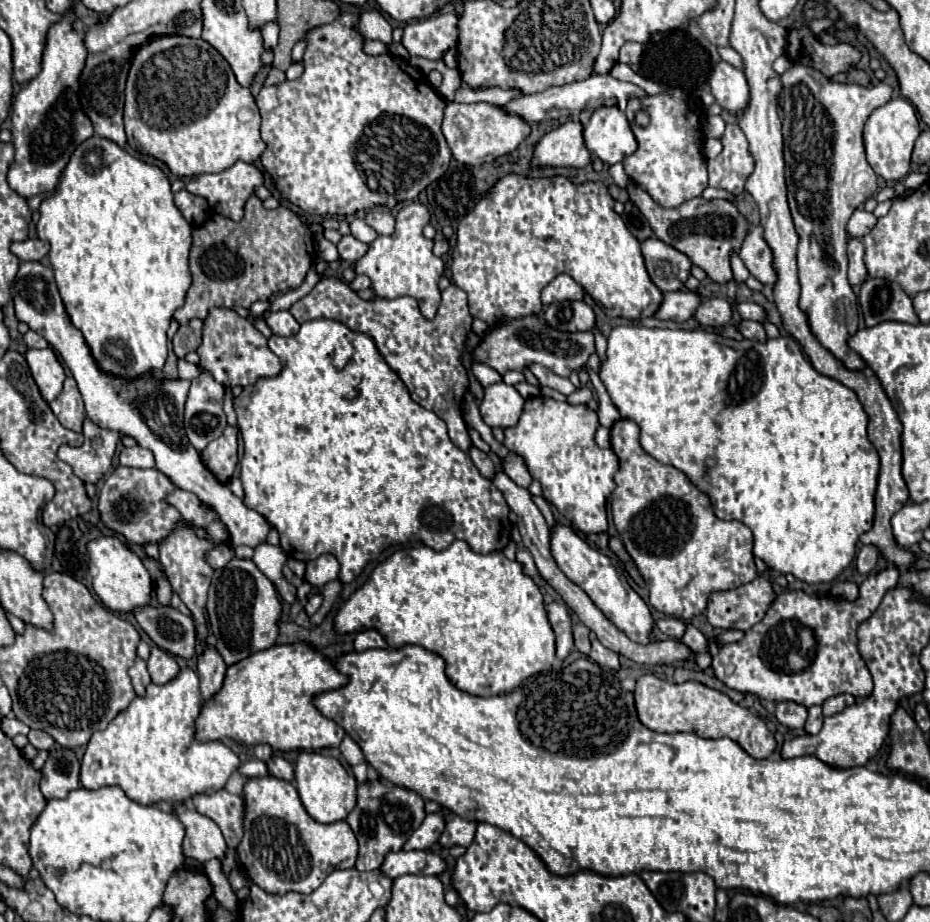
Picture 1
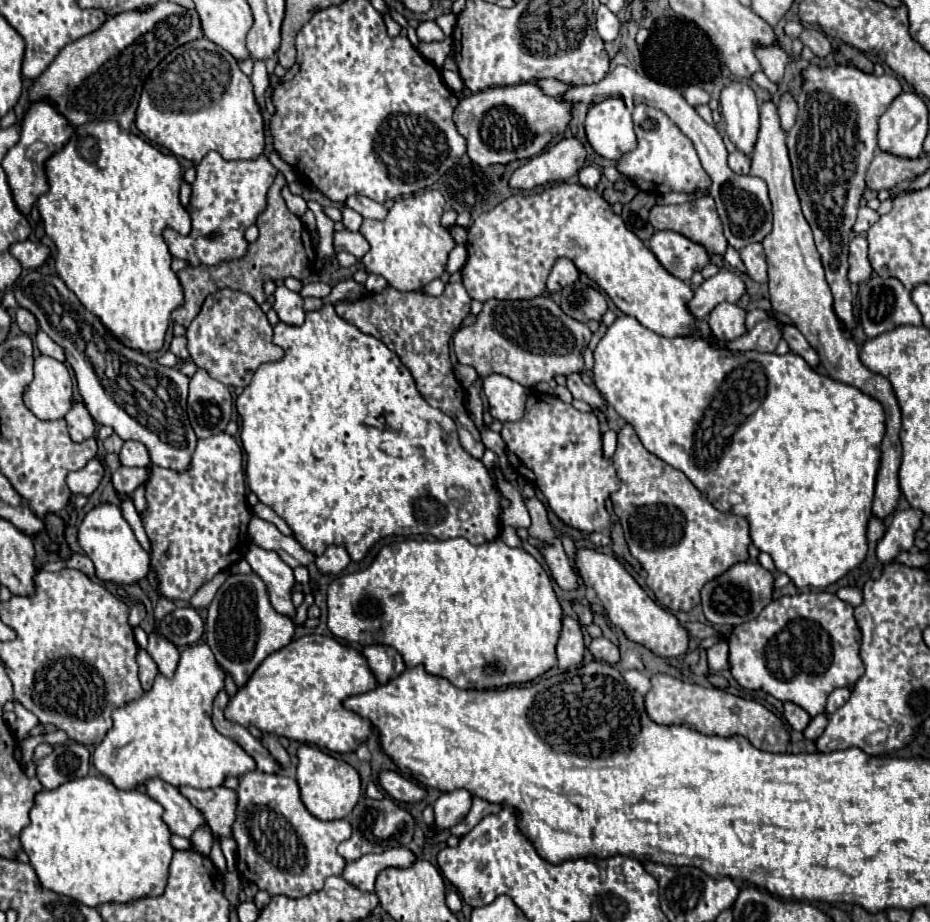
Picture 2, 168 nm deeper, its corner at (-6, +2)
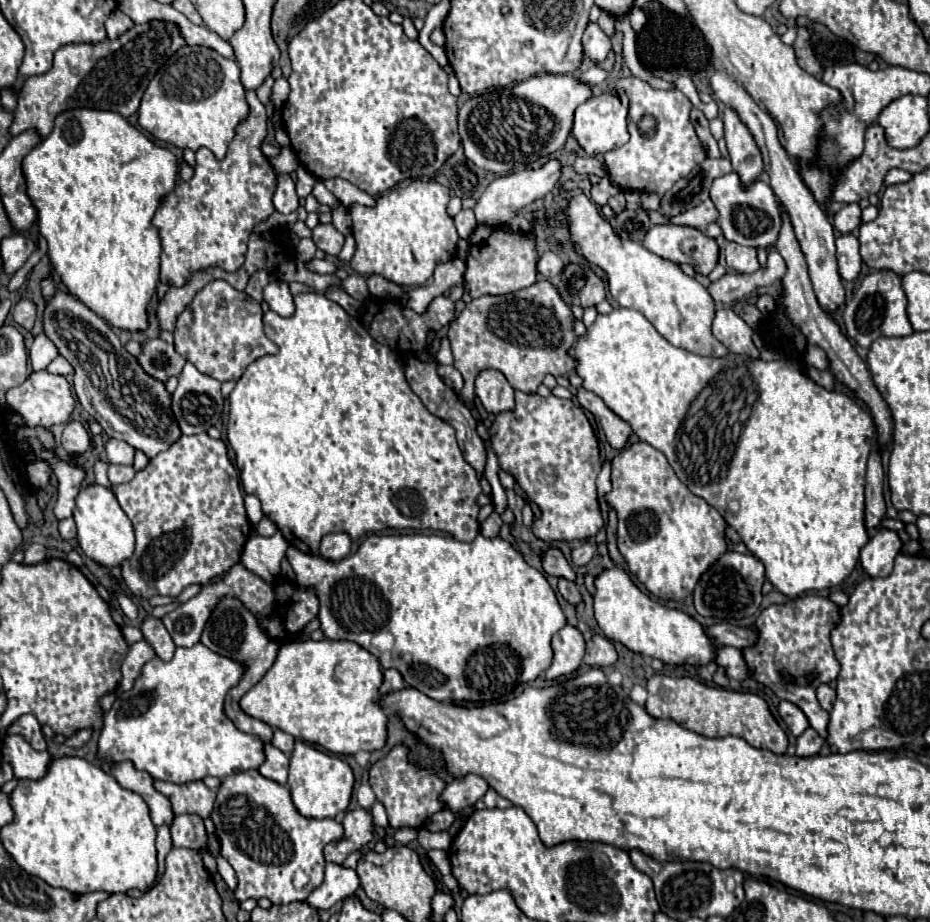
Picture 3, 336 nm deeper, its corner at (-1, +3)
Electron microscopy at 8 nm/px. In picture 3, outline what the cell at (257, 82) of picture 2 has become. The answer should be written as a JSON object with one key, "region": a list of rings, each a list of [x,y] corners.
{"region":[[[247,92],[247,104],[249,116],[237,126],[227,156],[217,160],[211,150],[199,148],[193,178],[179,182],[155,212],[153,224],[161,230],[163,244],[161,282],[169,286],[183,286],[193,272],[213,266],[227,272],[239,270],[253,228],[275,212],[271,198],[277,186],[277,174],[261,152],[267,136],[265,106],[255,92]]]}

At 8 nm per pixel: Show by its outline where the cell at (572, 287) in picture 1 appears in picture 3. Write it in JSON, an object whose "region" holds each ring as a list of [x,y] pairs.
{"region":[[[543,252],[543,254],[539,254],[537,270],[545,278],[553,278],[553,276],[557,276],[563,270],[563,260],[555,252]]]}

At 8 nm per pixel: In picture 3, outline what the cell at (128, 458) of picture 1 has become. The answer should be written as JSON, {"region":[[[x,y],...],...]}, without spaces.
{"region":[[[111,438],[111,440],[107,442],[105,450],[107,450],[109,464],[133,464],[133,454],[135,454],[135,448],[133,448],[133,446],[129,446],[127,442]]]}

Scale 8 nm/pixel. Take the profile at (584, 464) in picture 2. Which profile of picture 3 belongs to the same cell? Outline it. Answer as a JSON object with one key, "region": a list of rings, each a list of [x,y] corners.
{"region":[[[517,390],[515,408],[497,414],[493,426],[489,428],[489,436],[491,436],[491,446],[499,456],[501,468],[517,480],[527,498],[533,500],[541,510],[539,520],[535,520],[531,528],[537,538],[545,542],[559,542],[559,540],[569,542],[569,540],[587,540],[599,532],[599,528],[603,526],[603,518],[597,504],[597,488],[595,488],[595,480],[601,470],[599,442],[587,416],[577,404],[555,396],[543,398],[539,394],[525,394]]]}

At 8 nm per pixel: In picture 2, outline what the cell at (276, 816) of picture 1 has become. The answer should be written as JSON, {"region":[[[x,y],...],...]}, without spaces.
{"region":[[[250,771],[240,779],[238,785],[238,809],[234,821],[234,839],[238,843],[238,871],[244,879],[254,881],[260,889],[270,895],[286,897],[304,897],[322,889],[322,883],[330,875],[340,875],[344,871],[344,857],[338,855],[338,845],[352,835],[352,825],[346,819],[338,821],[320,821],[302,805],[296,779],[278,773]]]}

